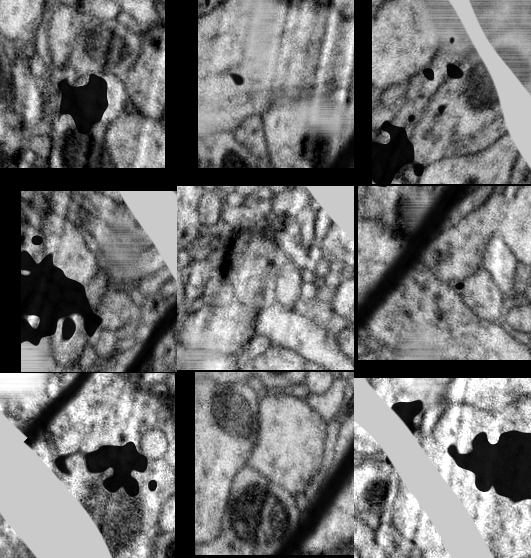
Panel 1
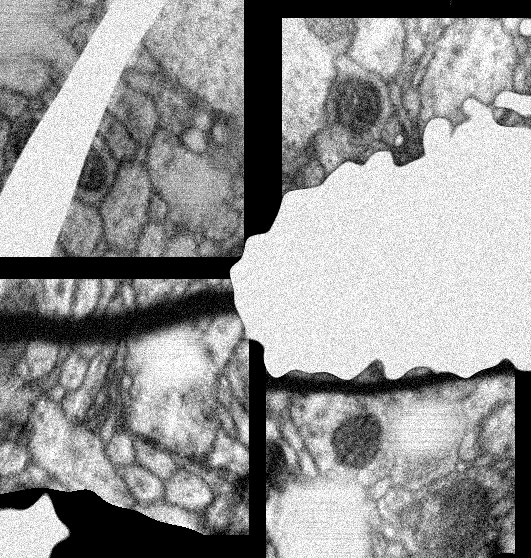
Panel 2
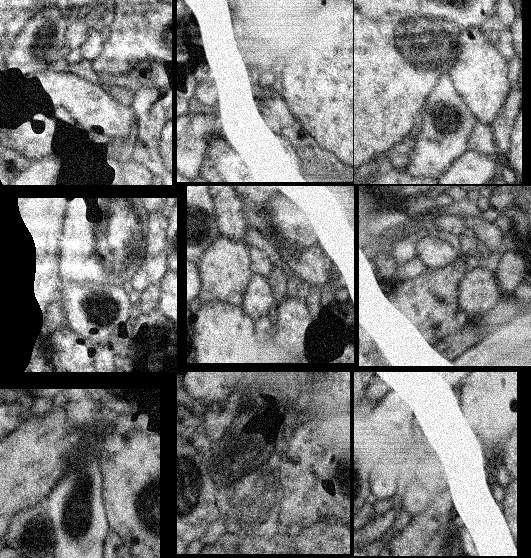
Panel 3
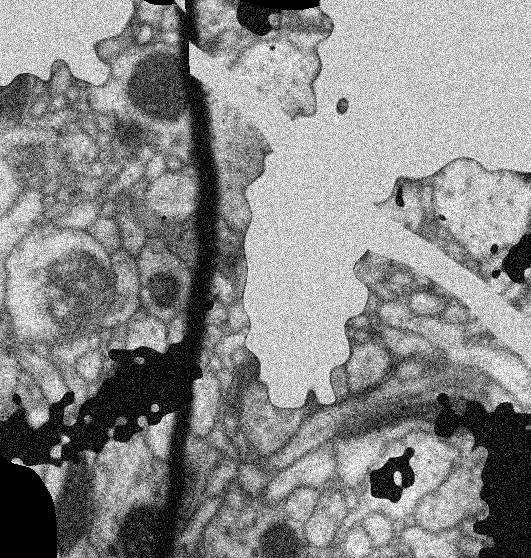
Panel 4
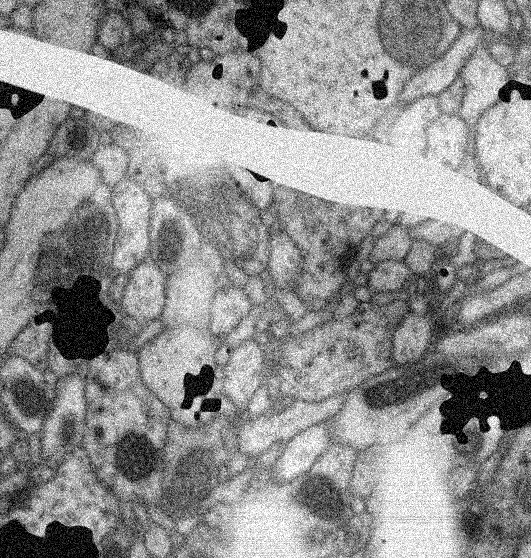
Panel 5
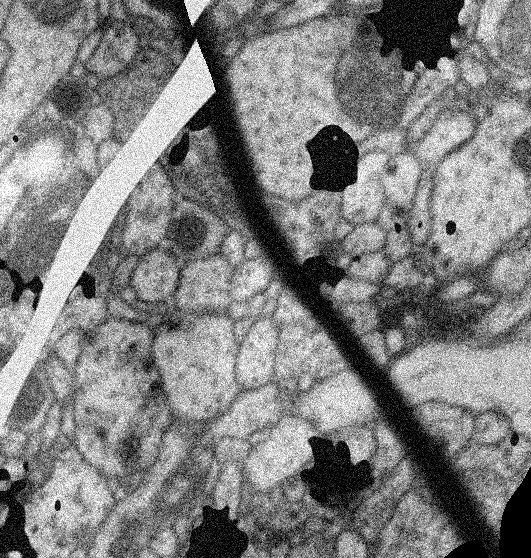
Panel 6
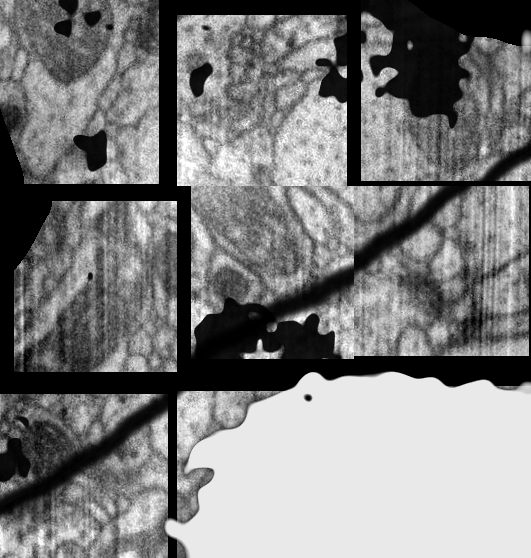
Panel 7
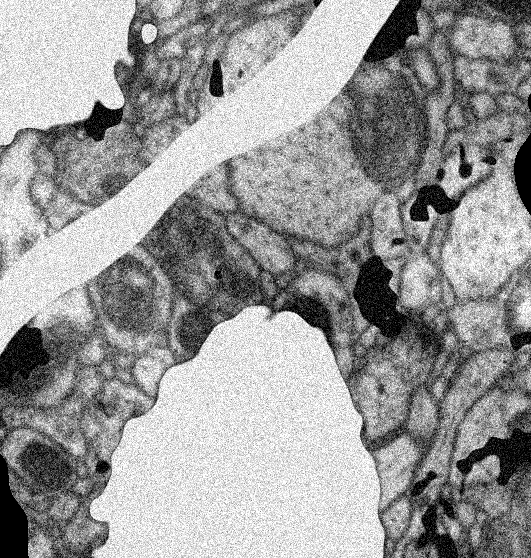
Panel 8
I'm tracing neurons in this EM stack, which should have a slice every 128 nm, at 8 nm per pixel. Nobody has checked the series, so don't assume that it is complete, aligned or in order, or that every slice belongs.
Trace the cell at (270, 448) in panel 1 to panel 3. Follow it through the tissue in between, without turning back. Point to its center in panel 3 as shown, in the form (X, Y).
(480, 74)

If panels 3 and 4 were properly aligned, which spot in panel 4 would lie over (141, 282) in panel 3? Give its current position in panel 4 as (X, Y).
(109, 313)

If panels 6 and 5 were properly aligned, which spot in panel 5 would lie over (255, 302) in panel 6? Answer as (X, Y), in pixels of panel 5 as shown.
(237, 333)

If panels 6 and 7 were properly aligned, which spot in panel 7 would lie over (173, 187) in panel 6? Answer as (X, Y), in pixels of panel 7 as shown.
(201, 227)

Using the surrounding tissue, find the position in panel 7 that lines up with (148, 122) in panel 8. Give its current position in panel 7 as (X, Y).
(226, 137)

